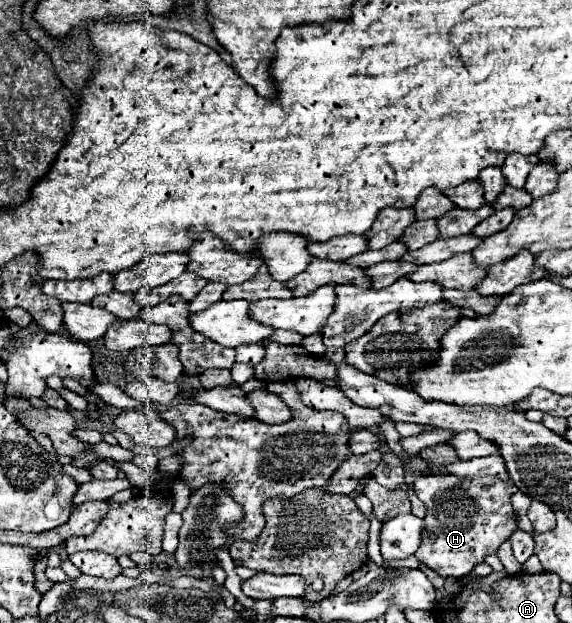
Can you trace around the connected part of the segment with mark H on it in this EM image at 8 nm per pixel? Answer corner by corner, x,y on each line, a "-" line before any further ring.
412,475
412,477
414,477
412,487
416,489
416,495
422,501
426,501
424,521
428,521
428,537
424,537
424,545
420,545
415,556
420,563
426,563
426,567
436,569
438,575
444,577
468,575
476,563
484,561
486,555
496,553
498,547
516,529
516,515
512,511
510,497
518,489
516,485
512,485
512,481
504,481
498,477
474,477
474,479
436,477
436,475
426,477

